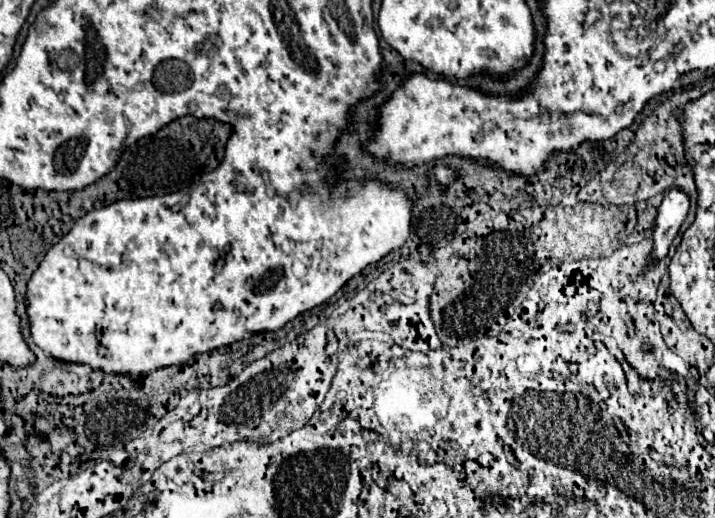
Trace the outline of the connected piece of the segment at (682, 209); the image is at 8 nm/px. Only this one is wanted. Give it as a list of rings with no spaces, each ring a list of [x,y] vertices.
[[[674,187],[672,191],[666,193],[662,205],[658,207],[658,217],[656,217],[656,227],[654,227],[654,251],[652,257],[654,261],[660,261],[666,257],[680,225],[684,223],[686,215],[690,209],[690,197],[686,191]]]

